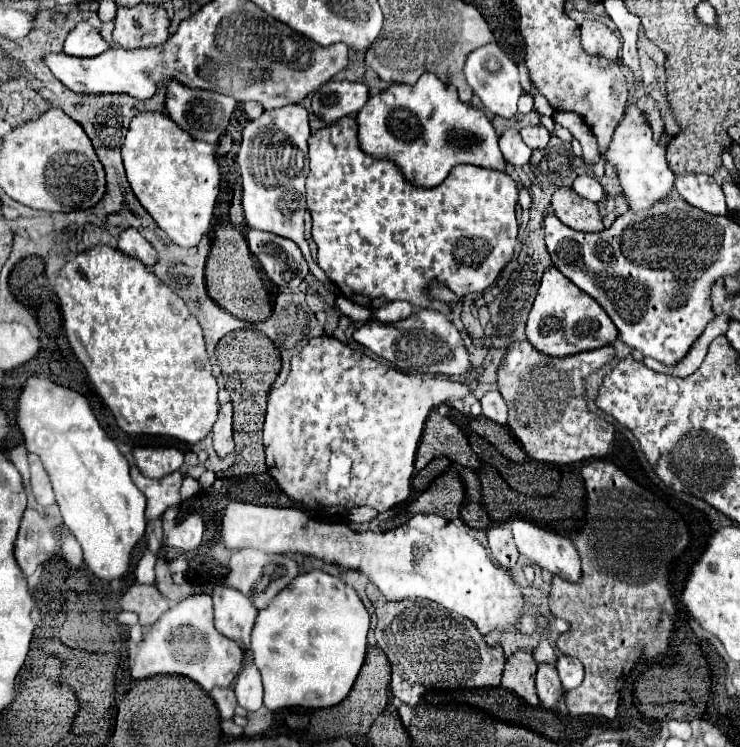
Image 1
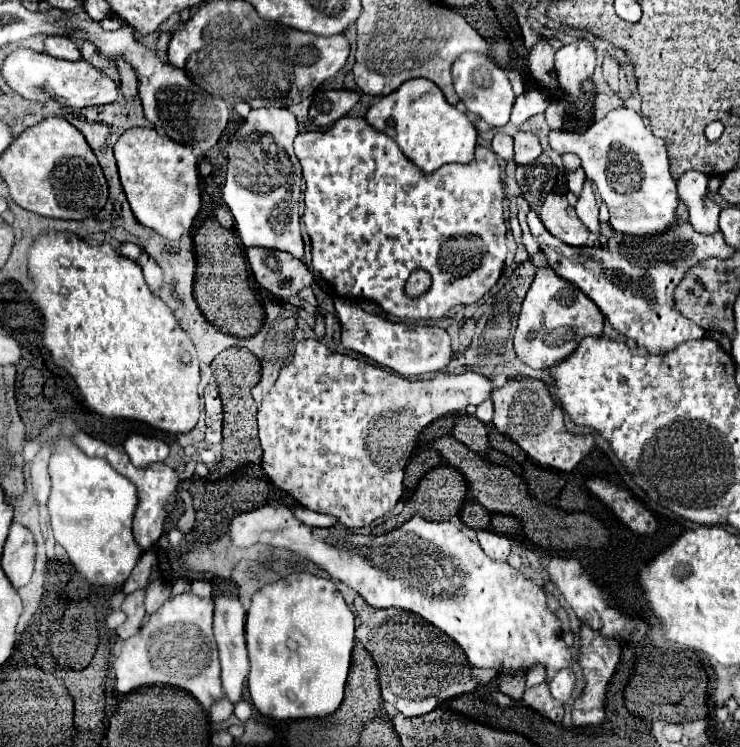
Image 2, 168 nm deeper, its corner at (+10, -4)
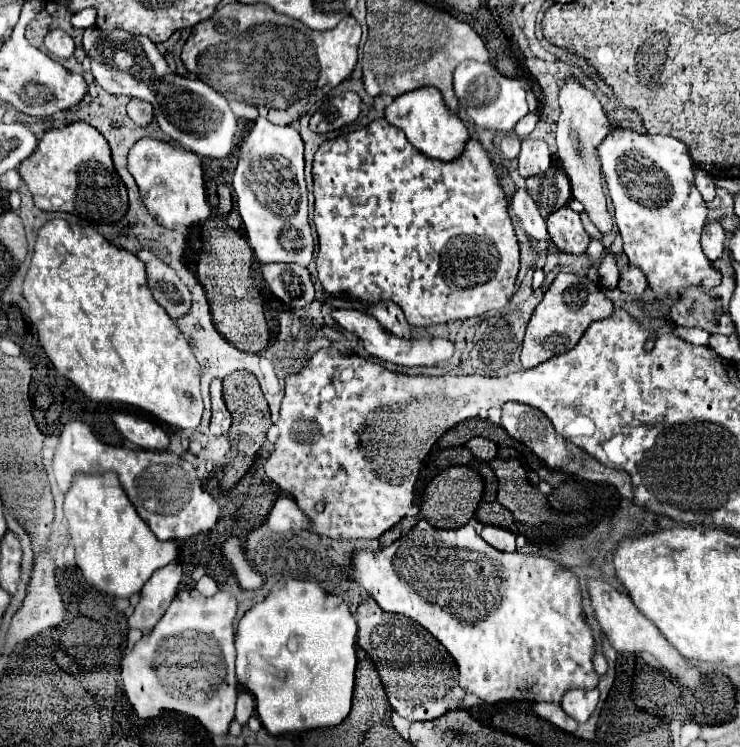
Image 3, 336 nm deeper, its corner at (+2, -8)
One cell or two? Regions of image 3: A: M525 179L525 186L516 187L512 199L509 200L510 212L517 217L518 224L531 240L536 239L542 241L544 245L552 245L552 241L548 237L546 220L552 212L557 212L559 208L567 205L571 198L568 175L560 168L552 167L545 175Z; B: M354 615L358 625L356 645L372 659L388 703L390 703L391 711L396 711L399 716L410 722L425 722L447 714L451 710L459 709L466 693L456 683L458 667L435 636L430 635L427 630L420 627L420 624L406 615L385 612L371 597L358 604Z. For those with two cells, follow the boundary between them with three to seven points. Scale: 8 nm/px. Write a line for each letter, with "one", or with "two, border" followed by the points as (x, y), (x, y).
A: two, border (524, 186), (538, 211), (546, 219)
B: one

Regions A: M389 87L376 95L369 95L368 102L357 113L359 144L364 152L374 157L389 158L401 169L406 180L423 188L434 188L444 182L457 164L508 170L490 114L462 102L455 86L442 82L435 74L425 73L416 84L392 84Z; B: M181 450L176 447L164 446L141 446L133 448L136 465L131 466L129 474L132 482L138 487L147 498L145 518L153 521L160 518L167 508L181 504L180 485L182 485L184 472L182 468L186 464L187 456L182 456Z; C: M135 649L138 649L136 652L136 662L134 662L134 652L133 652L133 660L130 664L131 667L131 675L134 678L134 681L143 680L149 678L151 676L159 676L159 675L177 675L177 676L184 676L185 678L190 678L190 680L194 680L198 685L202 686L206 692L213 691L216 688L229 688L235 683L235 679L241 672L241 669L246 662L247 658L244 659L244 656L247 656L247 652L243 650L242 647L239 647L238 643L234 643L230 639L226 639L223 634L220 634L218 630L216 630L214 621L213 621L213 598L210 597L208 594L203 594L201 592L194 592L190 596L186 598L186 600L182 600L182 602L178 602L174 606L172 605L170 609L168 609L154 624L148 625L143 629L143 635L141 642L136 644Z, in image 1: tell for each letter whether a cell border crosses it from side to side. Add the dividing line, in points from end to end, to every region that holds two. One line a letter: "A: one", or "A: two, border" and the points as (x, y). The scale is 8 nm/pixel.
A: one
B: two, border (136, 465), (139, 471), (148, 477), (160, 477), (172, 471), (181, 470)
C: one

